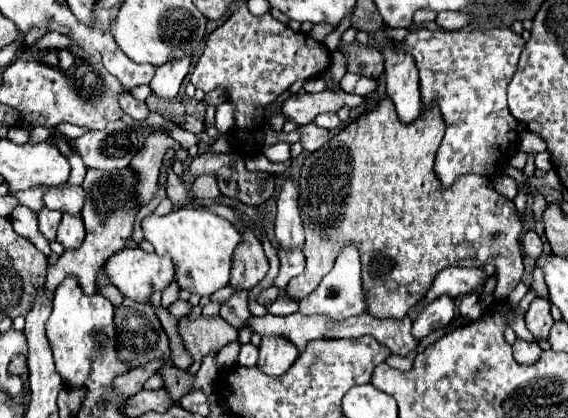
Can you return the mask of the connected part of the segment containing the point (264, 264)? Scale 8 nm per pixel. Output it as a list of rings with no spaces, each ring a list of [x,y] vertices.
[[[244,228],[242,244],[236,248],[236,254],[234,254],[230,286],[236,292],[250,290],[266,276],[266,272],[268,272],[268,258],[262,250],[262,244],[250,228]]]

